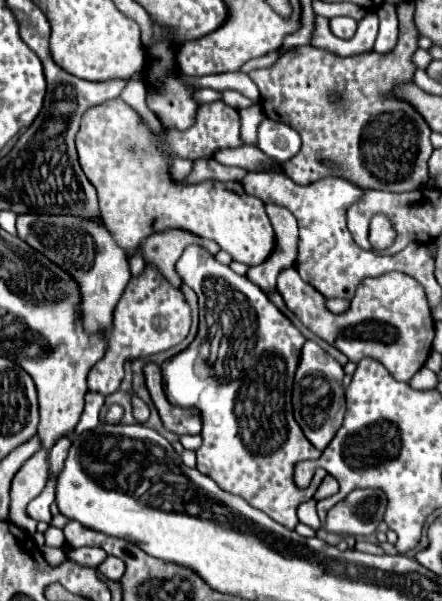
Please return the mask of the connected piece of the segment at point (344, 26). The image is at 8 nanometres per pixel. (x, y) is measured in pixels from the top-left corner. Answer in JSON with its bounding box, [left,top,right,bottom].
[330,18,356,40]

